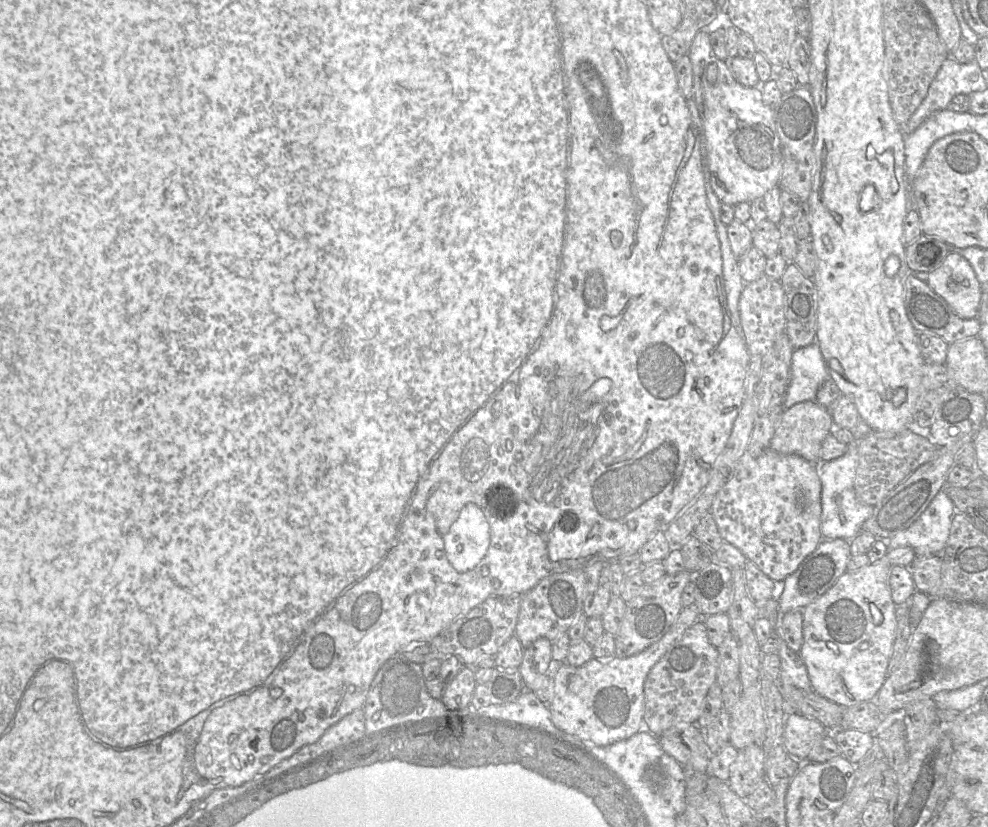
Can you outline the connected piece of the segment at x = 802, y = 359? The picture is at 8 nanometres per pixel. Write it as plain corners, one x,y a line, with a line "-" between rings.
817,340
794,349
784,409
799,402
814,400
818,389
828,378
830,375

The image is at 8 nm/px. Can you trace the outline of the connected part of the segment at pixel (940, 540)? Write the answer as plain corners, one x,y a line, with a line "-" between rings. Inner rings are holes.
945,489
940,490
909,528
887,540
888,549
909,546
918,557
941,555
956,511

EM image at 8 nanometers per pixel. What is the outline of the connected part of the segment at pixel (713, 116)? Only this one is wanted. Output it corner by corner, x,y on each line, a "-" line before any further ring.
707,29
696,34
688,56
693,66
694,100
699,116
703,176
704,170
707,170
712,190
721,203
734,206
763,198
769,189
779,184
782,171
781,142
773,107
764,103
760,86
743,86
734,78
728,61
716,57

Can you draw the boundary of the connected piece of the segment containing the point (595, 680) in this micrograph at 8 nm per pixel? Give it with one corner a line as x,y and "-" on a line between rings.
696,604
683,607
669,630
642,652
626,657
597,660
580,667
563,663
554,676
554,697
549,704
553,724
586,743
607,746
625,740
643,728
644,683
651,668
682,634
700,619

